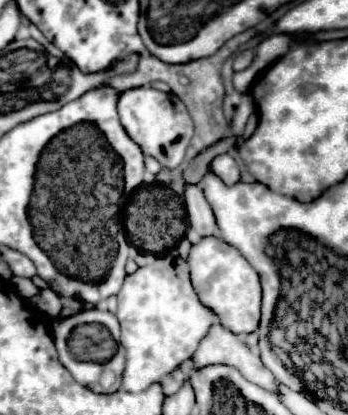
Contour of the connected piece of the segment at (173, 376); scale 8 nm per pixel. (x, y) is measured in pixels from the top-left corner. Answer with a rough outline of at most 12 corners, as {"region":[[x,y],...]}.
{"region":[[181,369],[161,379],[163,393],[173,395],[187,379]]}

